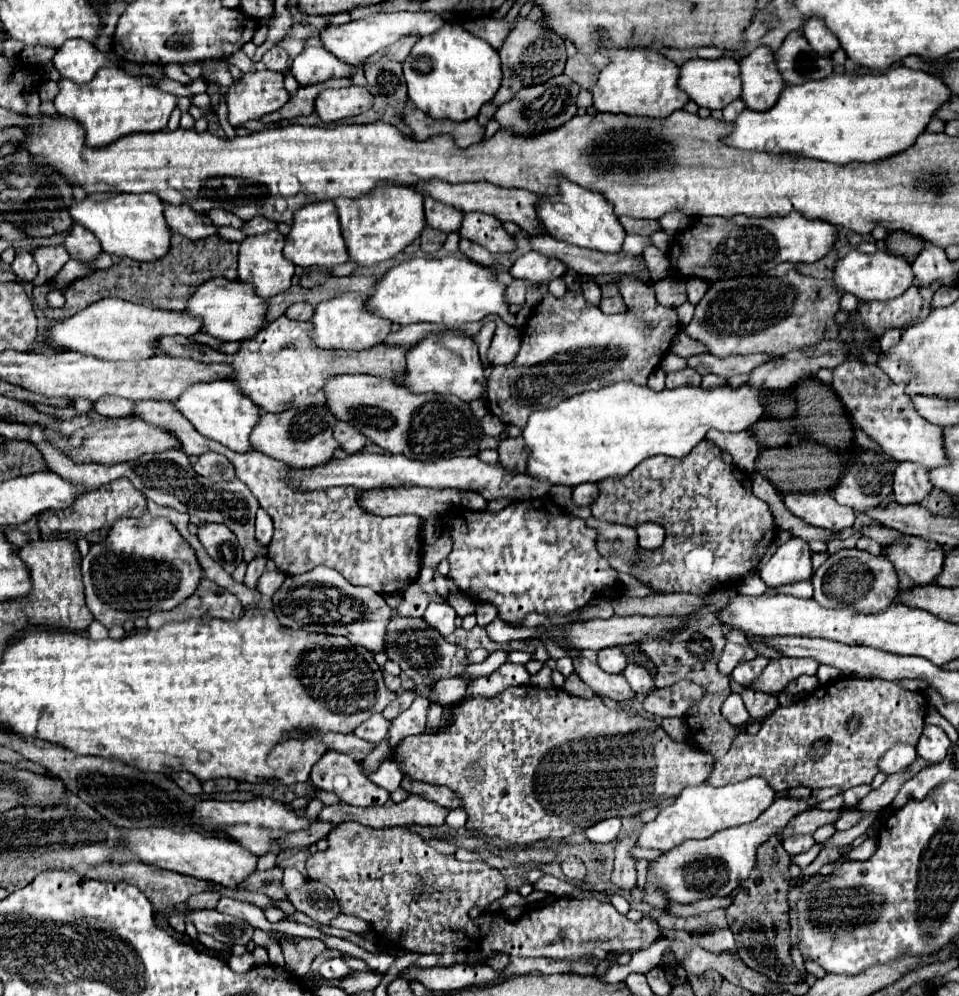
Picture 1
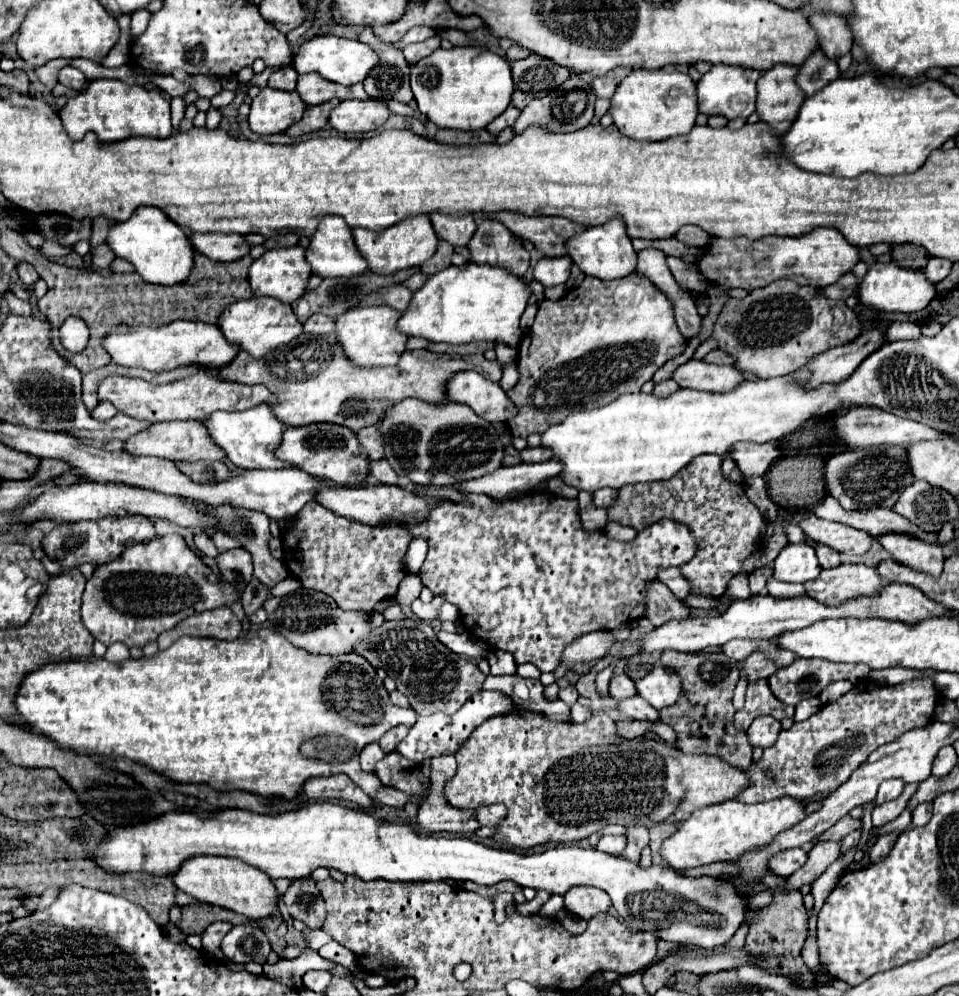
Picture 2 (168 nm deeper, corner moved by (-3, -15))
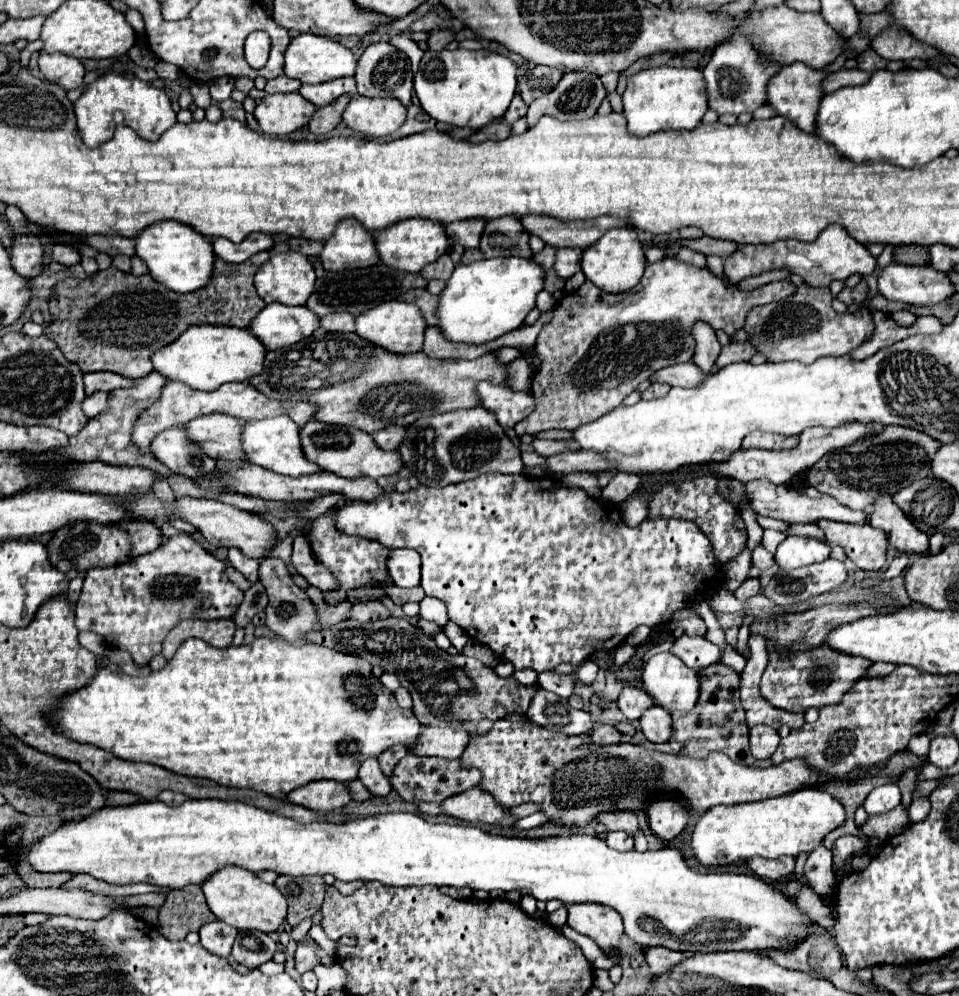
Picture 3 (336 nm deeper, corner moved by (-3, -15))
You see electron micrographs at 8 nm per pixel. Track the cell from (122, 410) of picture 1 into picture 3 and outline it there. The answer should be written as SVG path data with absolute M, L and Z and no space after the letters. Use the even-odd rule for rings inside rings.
M95 392L93 396L87 396L85 402L83 402L83 412L89 416L89 418L95 418L99 416L103 410L107 410L107 404L109 404L109 394L105 392Z

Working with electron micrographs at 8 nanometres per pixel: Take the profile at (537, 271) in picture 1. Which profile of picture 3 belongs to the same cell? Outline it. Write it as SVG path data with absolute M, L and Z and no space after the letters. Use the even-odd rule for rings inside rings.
M563 248L563 250L557 250L555 264L553 264L557 276L563 278L563 280L567 280L575 272L579 272L581 270L581 254L583 254L583 250L579 250L579 248Z

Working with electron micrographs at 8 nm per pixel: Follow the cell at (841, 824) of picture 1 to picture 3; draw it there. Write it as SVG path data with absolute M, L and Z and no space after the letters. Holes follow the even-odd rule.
M825 846L815 848L805 862L805 880L809 888L819 896L833 894L835 888L835 874L831 868L831 852Z

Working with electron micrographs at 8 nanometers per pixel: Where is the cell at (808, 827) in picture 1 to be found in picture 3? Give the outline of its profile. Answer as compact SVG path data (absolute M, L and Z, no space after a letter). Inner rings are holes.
M897 806L895 810L879 816L869 816L865 824L859 826L859 832L869 836L869 838L879 838L879 840L889 840L891 836L897 836L907 828L907 812Z

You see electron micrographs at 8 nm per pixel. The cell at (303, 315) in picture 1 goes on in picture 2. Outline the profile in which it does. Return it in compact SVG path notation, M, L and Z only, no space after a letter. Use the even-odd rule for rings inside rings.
M313 314L305 324L303 324L305 332L311 334L327 334L327 332L335 332L335 318L325 316L325 314Z

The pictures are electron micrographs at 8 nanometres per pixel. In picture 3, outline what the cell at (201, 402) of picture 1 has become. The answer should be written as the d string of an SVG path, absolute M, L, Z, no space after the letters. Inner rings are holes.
M287 414L245 422L245 428L241 434L241 444L243 444L243 452L245 452L245 462L257 464L275 474L305 476L305 474L319 472L319 466L305 460L301 442L299 442L299 426Z

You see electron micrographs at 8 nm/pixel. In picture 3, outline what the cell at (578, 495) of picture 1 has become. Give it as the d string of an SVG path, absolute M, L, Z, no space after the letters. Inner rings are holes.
M617 474L601 490L601 496L603 496L605 502L621 504L623 500L627 500L639 488L639 482L641 482L641 478L637 474Z

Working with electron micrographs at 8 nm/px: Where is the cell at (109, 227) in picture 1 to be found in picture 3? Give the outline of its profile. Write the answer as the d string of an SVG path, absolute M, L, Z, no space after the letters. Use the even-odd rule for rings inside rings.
M163 220L147 226L135 236L135 252L147 264L149 274L167 284L173 292L195 292L203 288L211 278L211 268L215 262L211 240L175 220Z

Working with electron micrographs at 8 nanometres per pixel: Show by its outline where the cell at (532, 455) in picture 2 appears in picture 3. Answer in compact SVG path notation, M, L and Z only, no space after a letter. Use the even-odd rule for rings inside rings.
M539 438L533 440L533 448L537 454L541 454L545 458L559 454L559 452L565 452L565 450L579 450L579 446L573 444L571 440L563 442L563 440L539 440Z

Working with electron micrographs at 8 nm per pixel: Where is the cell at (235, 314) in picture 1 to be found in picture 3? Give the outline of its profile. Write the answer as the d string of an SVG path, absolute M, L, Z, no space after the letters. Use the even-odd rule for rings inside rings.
M281 302L267 304L249 324L249 330L267 350L291 346L319 328L319 316L305 306L283 306Z

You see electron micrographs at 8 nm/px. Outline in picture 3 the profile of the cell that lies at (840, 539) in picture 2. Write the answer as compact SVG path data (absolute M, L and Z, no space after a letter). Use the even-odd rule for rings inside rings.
M819 520L817 526L825 532L825 540L841 546L861 570L881 570L885 566L887 536L881 530L869 524L857 526L831 520Z

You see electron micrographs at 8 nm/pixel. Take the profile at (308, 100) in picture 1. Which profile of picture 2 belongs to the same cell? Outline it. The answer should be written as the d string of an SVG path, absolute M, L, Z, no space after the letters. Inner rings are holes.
M329 100L325 104L319 104L319 106L307 106L305 114L303 114L303 120L293 124L287 134L289 136L301 136L301 134L309 134L309 132L317 132L321 128L327 126L329 122L329 112L339 104L341 100Z

